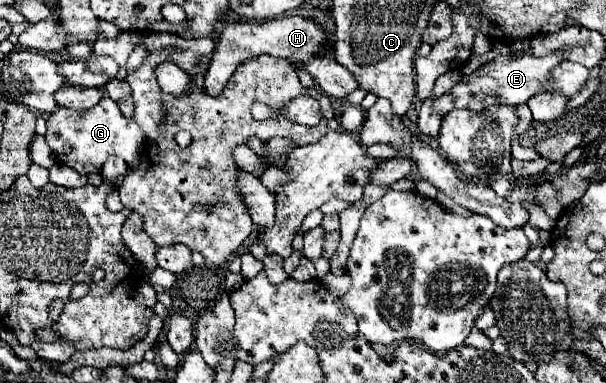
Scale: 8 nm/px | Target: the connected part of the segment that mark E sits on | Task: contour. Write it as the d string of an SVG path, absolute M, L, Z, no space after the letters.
M557 50L557 52L551 52L551 54L543 56L543 58L523 54L523 56L509 56L509 58L503 56L503 60L491 60L491 64L483 64L483 68L477 68L473 74L463 76L449 94L439 96L435 100L435 110L439 110L441 114L447 114L453 108L483 110L483 98L487 94L499 96L499 104L517 106L517 104L527 102L535 94L551 92L553 88L547 84L549 76L551 76L551 68L557 68L563 60L567 60L565 54L567 54L565 50Z

